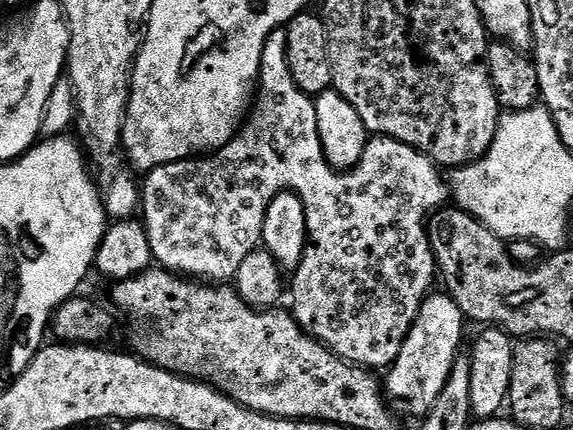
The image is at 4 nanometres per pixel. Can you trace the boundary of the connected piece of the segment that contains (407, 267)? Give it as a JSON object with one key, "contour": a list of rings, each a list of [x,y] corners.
{"contour":[[[286,27],[275,28],[273,34],[269,34],[269,38],[265,42],[265,50],[261,50],[257,99],[254,101],[243,127],[239,129],[234,138],[224,148],[217,148],[210,154],[204,154],[198,158],[178,160],[176,164],[166,164],[160,168],[154,168],[152,172],[146,173],[144,180],[147,181],[142,181],[141,184],[141,223],[147,229],[152,257],[168,272],[182,274],[188,278],[198,278],[203,282],[234,281],[241,262],[245,262],[245,258],[249,258],[249,254],[256,251],[257,245],[260,243],[263,219],[269,210],[269,202],[273,202],[273,198],[277,198],[277,194],[282,192],[294,192],[296,196],[299,196],[307,219],[307,242],[309,247],[305,253],[305,264],[306,267],[316,268],[312,270],[311,276],[305,277],[303,280],[304,286],[308,288],[307,297],[303,300],[303,308],[294,309],[293,315],[295,321],[310,336],[315,337],[334,356],[340,356],[348,364],[358,364],[359,367],[368,370],[390,369],[396,358],[401,354],[403,343],[409,334],[409,330],[415,325],[415,319],[419,317],[423,301],[432,295],[434,288],[431,287],[434,286],[435,280],[437,284],[437,265],[435,255],[431,249],[429,225],[431,217],[440,211],[449,200],[449,184],[444,173],[434,160],[428,158],[423,152],[417,151],[413,146],[403,144],[400,140],[394,140],[388,136],[377,135],[372,135],[368,139],[356,168],[346,170],[334,168],[325,158],[325,150],[321,146],[321,138],[317,134],[317,110],[315,109],[314,99],[298,88],[298,84],[294,81],[293,74],[290,72],[289,58],[287,57]]]}

